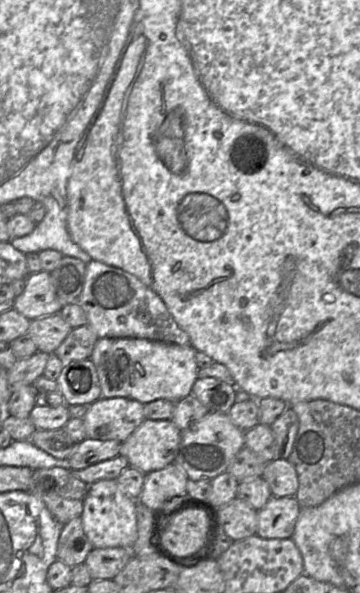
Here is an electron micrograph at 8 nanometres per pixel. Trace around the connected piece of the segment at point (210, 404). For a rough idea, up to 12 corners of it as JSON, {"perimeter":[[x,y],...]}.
{"perimeter":[[198,378],[192,393],[210,413],[227,413],[234,383]]}

